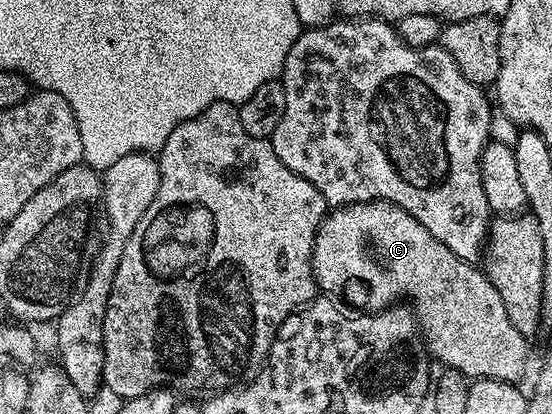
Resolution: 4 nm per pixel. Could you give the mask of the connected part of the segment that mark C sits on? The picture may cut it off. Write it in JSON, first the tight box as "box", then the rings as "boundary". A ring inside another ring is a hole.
{"box":[310,199,530,384],"boundary":[[[375,199],[373,203],[347,203],[335,206],[327,214],[326,218],[322,220],[321,225],[318,226],[310,264],[314,266],[314,282],[317,290],[323,296],[335,301],[341,301],[347,308],[353,309],[355,312],[373,313],[385,311],[386,308],[395,306],[399,301],[414,299],[412,310],[418,319],[420,334],[425,342],[427,352],[437,362],[439,359],[440,362],[446,363],[442,365],[445,365],[447,368],[459,371],[461,375],[465,375],[471,380],[495,379],[496,381],[517,384],[519,381],[522,381],[518,379],[525,377],[526,358],[530,355],[529,349],[526,348],[526,343],[528,343],[527,336],[522,335],[520,329],[516,329],[516,325],[512,325],[512,320],[508,318],[508,309],[504,309],[504,301],[500,297],[500,293],[496,293],[496,285],[492,285],[492,281],[487,277],[485,270],[479,269],[473,263],[466,263],[460,257],[456,257],[456,253],[452,253],[452,249],[448,249],[448,245],[436,241],[436,237],[432,237],[432,233],[428,233],[428,229],[424,229],[424,225],[420,225],[420,221],[416,221],[416,217],[412,217],[394,203],[386,203],[382,199]]]}

